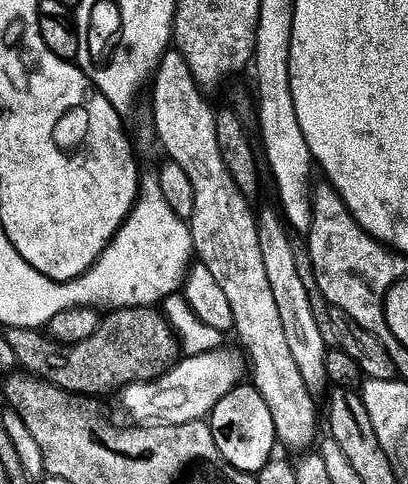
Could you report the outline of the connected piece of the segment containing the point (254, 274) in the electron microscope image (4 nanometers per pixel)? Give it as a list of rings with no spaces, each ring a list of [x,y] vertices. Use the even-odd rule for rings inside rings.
[[[176,49],[166,51],[161,58],[152,87],[153,125],[157,129],[157,139],[165,146],[165,155],[177,162],[183,172],[187,173],[195,191],[191,230],[196,258],[200,266],[211,269],[215,281],[219,281],[219,289],[223,289],[227,301],[231,301],[235,335],[241,338],[240,346],[251,364],[252,386],[256,387],[263,401],[267,401],[267,409],[271,409],[271,421],[275,421],[278,444],[282,448],[309,447],[314,442],[314,446],[319,439],[317,403],[313,400],[316,398],[303,381],[303,373],[299,373],[299,365],[295,365],[295,357],[291,357],[291,348],[287,346],[287,337],[283,334],[283,321],[279,321],[279,308],[275,306],[275,296],[271,293],[271,284],[267,281],[267,268],[263,265],[263,249],[259,249],[258,216],[249,208],[252,207],[250,200],[245,198],[239,185],[235,185],[231,173],[227,173],[223,153],[219,153],[217,111],[205,100],[206,92],[195,81],[191,65],[187,65],[187,61]]]

